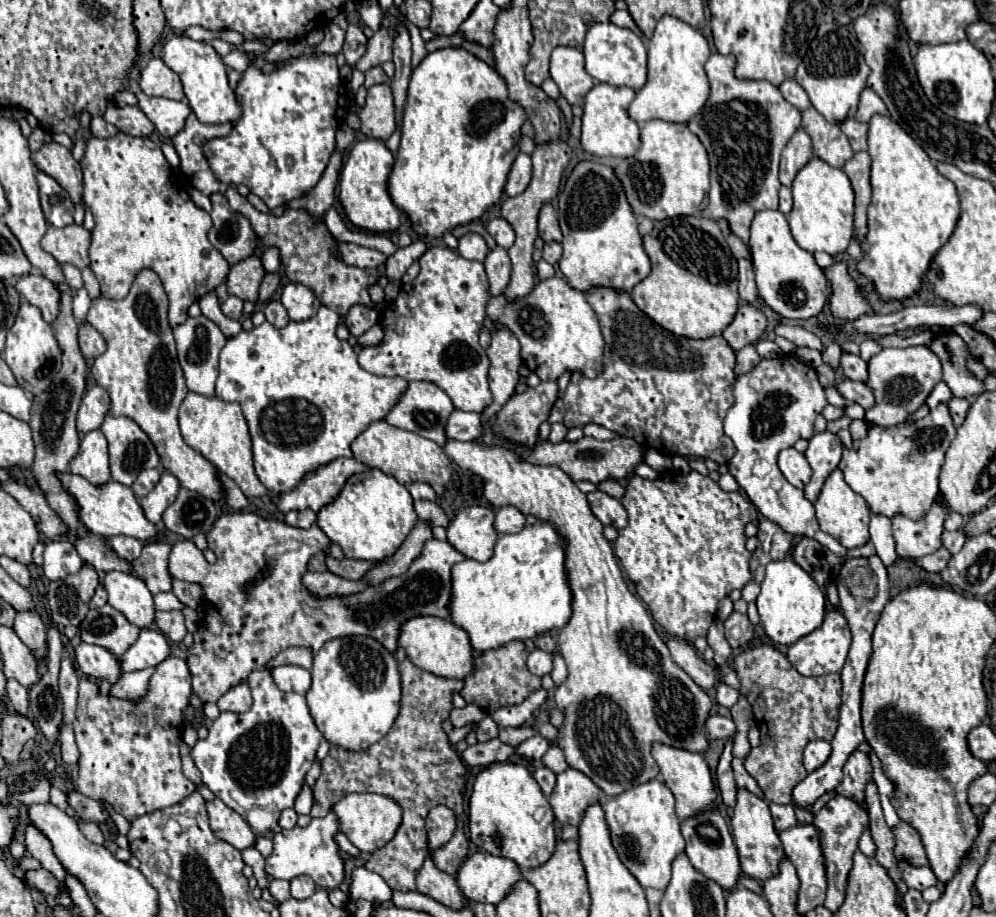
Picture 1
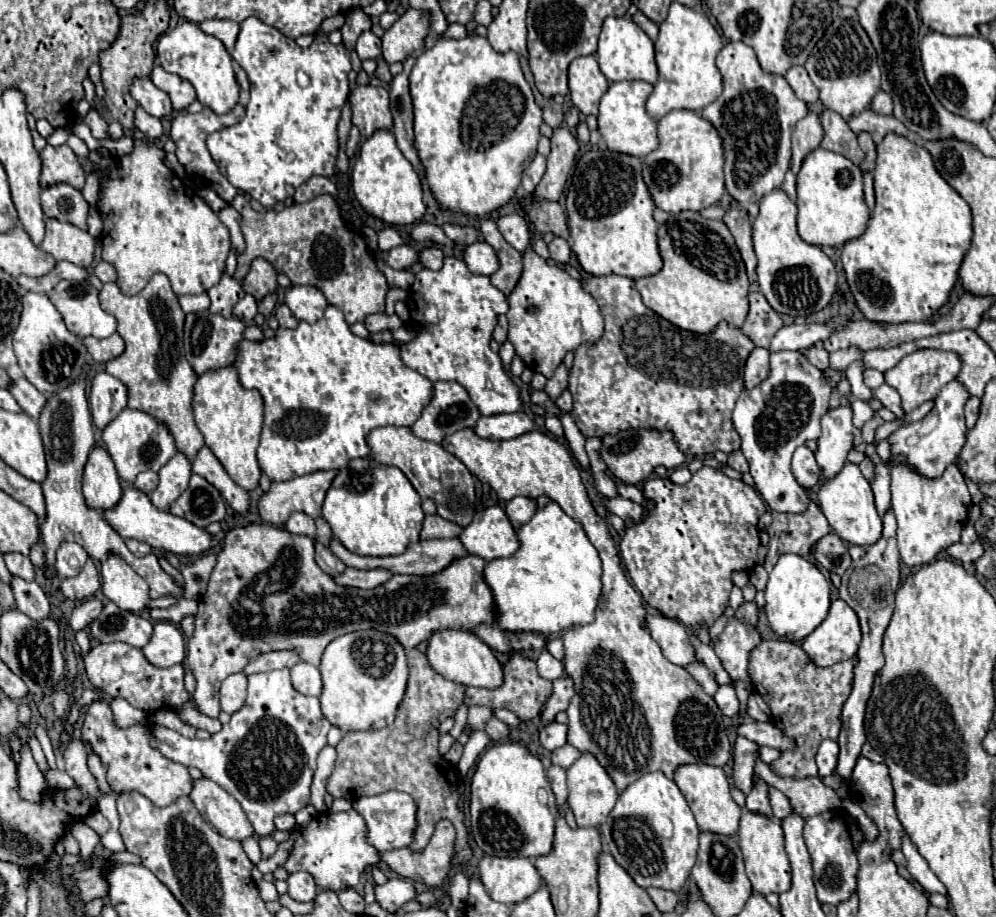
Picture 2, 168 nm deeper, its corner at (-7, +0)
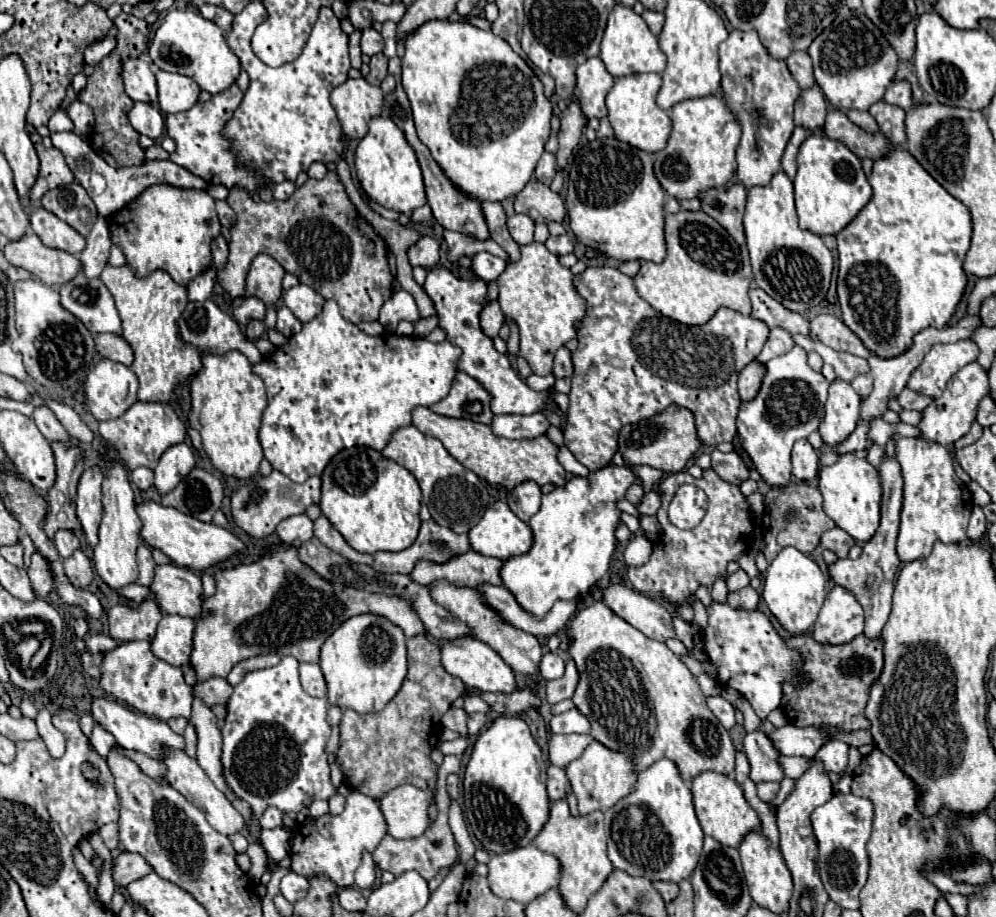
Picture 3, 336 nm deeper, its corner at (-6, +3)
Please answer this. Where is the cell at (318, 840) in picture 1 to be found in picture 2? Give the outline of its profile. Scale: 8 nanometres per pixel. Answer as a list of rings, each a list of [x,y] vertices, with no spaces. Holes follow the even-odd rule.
[[[356,810],[348,812],[328,812],[316,814],[314,820],[302,828],[302,834],[294,842],[294,848],[284,864],[288,874],[306,870],[314,876],[320,888],[328,890],[346,890],[354,888],[360,882],[360,876],[366,866],[378,862],[378,852],[366,842],[366,822]]]

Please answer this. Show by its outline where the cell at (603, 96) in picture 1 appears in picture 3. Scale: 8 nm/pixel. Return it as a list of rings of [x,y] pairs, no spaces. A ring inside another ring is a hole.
[[[641,73],[641,75],[627,75],[619,77],[607,95],[607,109],[609,121],[615,129],[615,137],[631,147],[643,149],[647,153],[659,153],[669,139],[671,133],[671,117],[665,109],[655,103],[657,91],[661,87],[659,73]]]

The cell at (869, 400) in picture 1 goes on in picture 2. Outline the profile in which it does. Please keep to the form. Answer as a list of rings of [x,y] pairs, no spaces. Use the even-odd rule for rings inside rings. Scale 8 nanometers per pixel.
[[[882,384],[876,390],[872,390],[872,394],[874,394],[874,398],[878,398],[882,402],[884,408],[892,410],[896,416],[904,416],[902,408],[900,408],[900,396],[898,396],[898,392],[892,386]]]

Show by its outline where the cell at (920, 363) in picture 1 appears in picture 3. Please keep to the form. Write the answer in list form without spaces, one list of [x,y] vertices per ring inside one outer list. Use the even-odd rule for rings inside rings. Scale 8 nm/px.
[[[963,339],[953,345],[935,345],[913,371],[907,387],[921,395],[939,397],[951,377],[967,363],[973,363],[977,355],[979,347],[971,339]]]

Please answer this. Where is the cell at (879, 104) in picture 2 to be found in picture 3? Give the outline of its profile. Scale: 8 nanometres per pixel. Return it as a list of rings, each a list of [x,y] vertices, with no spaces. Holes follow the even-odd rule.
[[[903,79],[903,81],[895,81],[887,91],[885,91],[885,97],[883,101],[891,103],[891,105],[897,105],[905,111],[911,109],[913,105],[913,99],[911,99],[911,85]]]

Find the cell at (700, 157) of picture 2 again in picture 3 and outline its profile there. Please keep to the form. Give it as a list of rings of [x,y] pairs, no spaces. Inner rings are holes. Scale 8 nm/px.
[[[723,93],[687,99],[671,109],[673,131],[667,147],[655,155],[655,175],[661,187],[675,199],[693,199],[697,193],[725,185],[735,173],[735,151],[741,139],[741,127],[735,113],[727,107]]]

